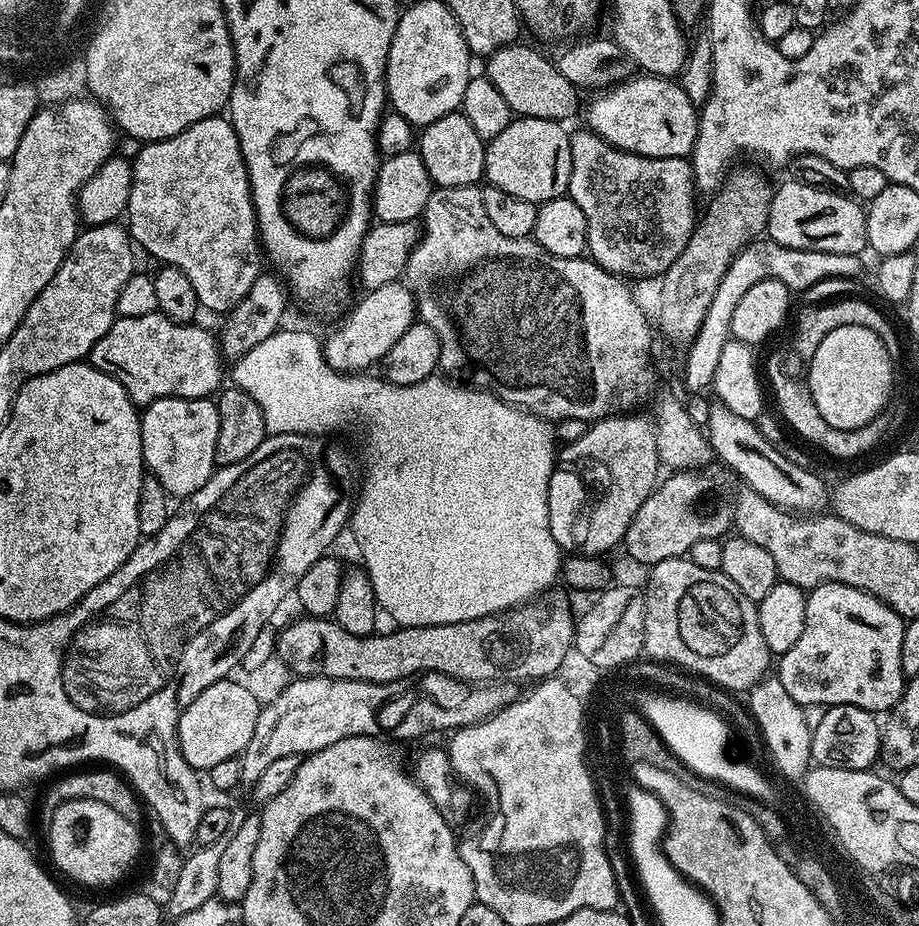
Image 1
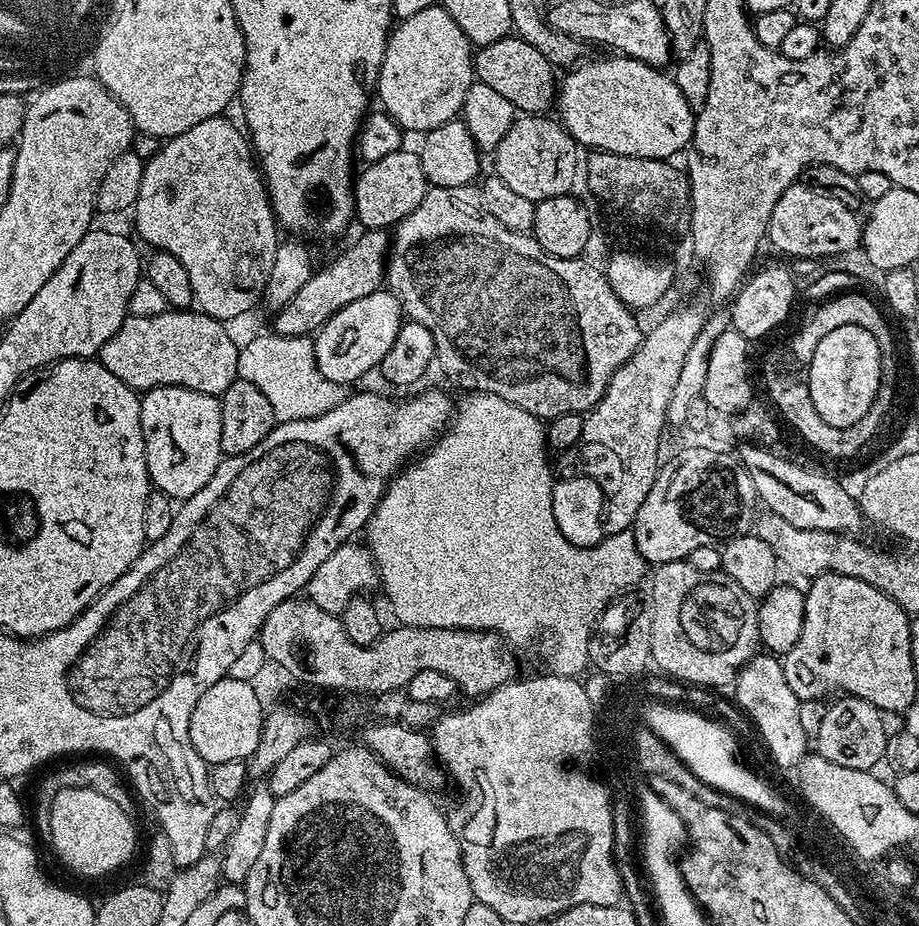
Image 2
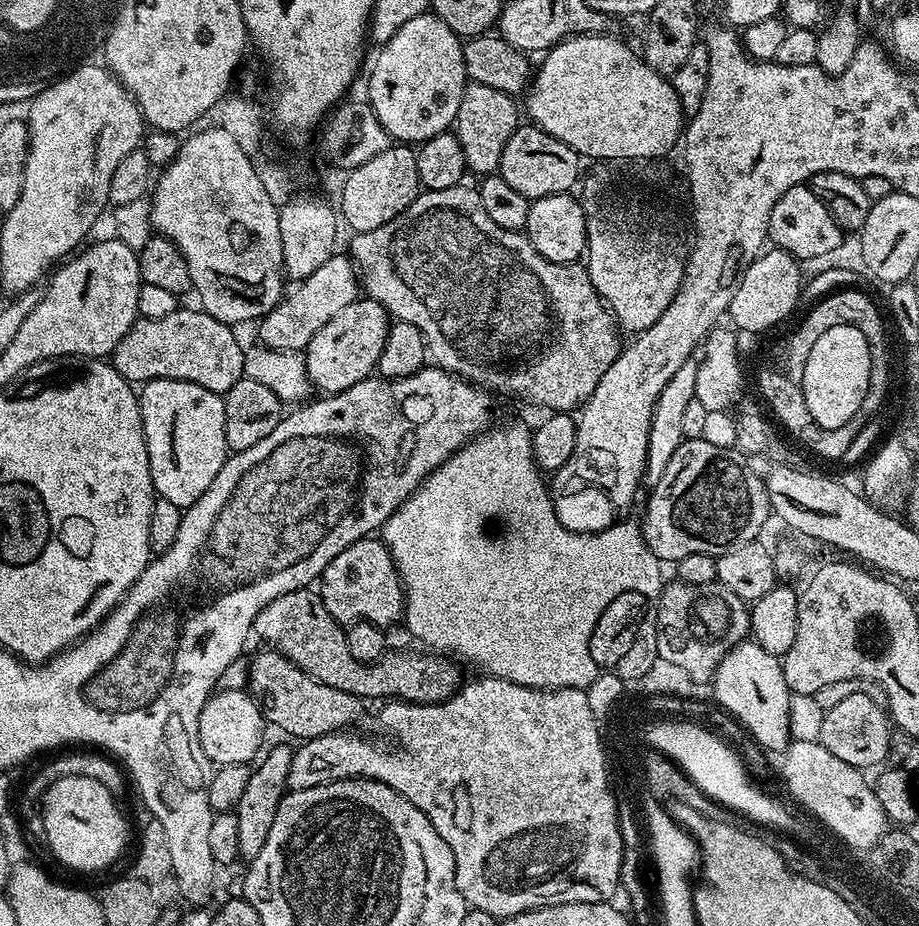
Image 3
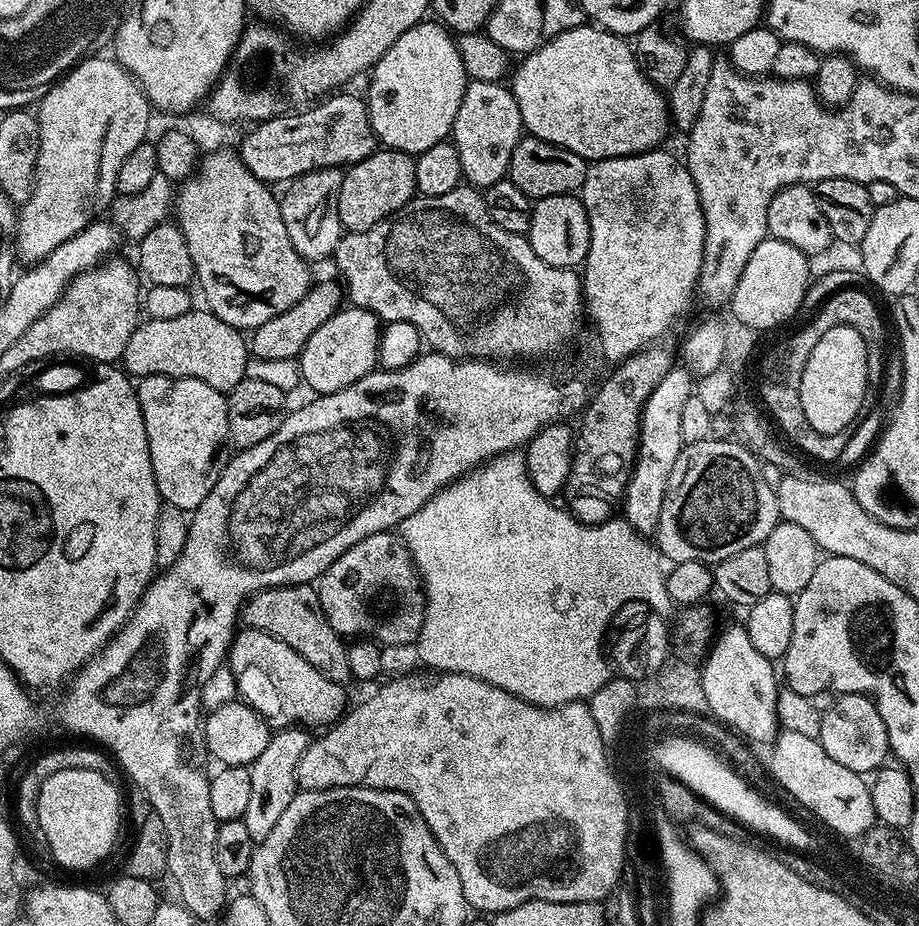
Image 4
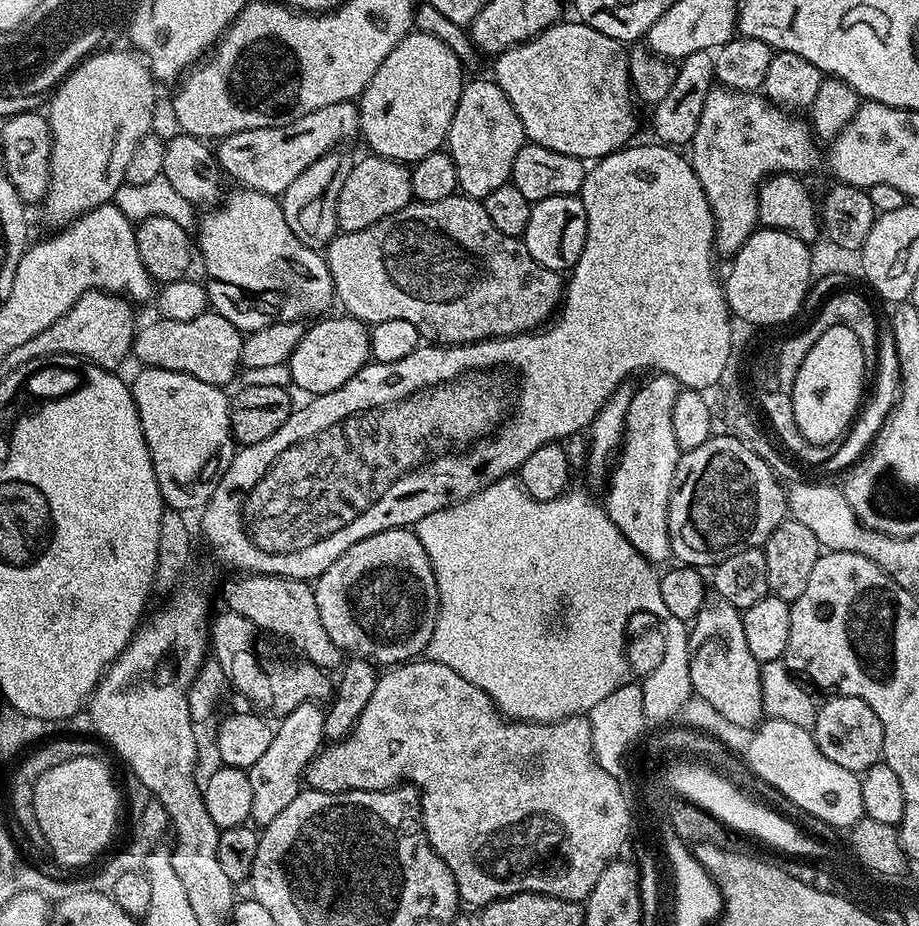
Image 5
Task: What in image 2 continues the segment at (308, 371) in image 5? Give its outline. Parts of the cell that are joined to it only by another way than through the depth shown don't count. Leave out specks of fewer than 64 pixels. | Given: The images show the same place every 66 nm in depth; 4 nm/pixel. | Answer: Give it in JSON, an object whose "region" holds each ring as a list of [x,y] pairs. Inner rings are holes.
{"region":[[[381,290],[374,294],[366,294],[366,298],[358,298],[358,302],[350,302],[315,333],[314,351],[318,370],[330,382],[338,382],[351,386],[360,380],[368,371],[379,369],[382,358],[386,358],[386,350],[390,350],[394,338],[398,338],[398,330],[402,323],[400,300],[391,290]]]}

